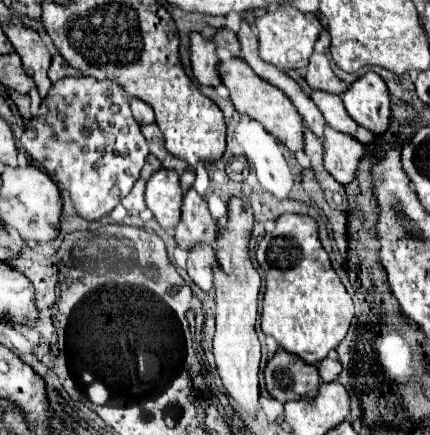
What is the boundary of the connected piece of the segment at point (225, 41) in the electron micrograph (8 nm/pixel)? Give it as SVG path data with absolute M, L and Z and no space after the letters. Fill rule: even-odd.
M226 27L216 29L212 41L214 41L217 56L220 61L225 61L229 59L229 57L240 57L240 43L238 43L234 31L230 31L230 29L226 29Z

